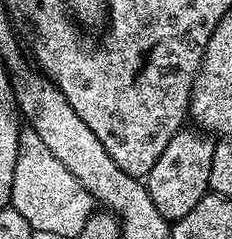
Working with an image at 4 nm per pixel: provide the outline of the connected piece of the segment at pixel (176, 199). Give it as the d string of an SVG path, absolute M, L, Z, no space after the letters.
M199 127L180 129L170 143L166 143L166 151L158 155L158 163L150 167L146 184L150 191L150 199L154 199L154 207L158 207L158 215L162 215L169 223L182 219L210 192L210 166L214 163L216 141Z

